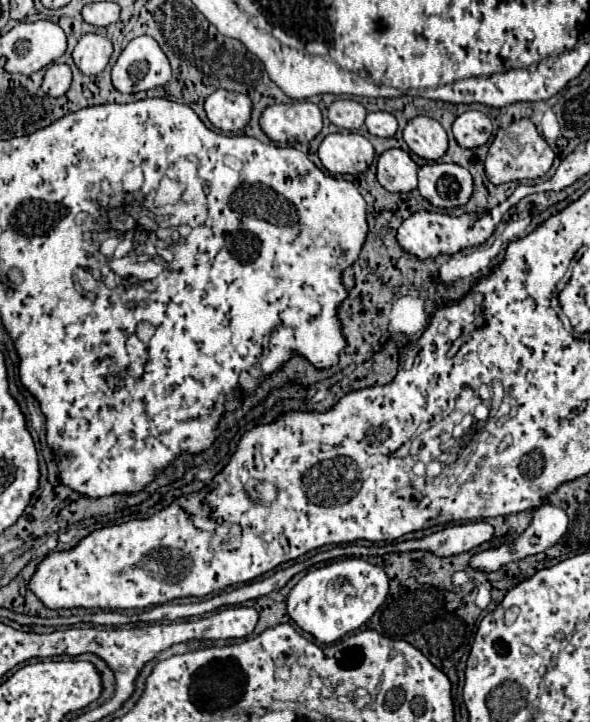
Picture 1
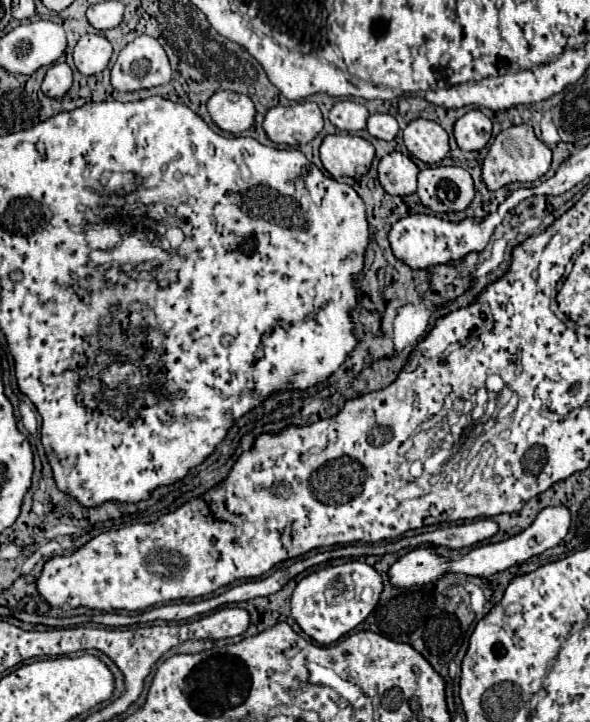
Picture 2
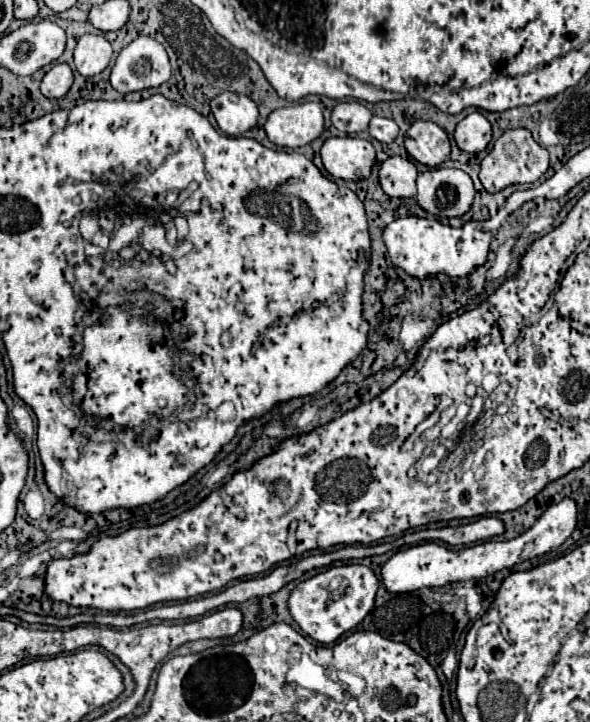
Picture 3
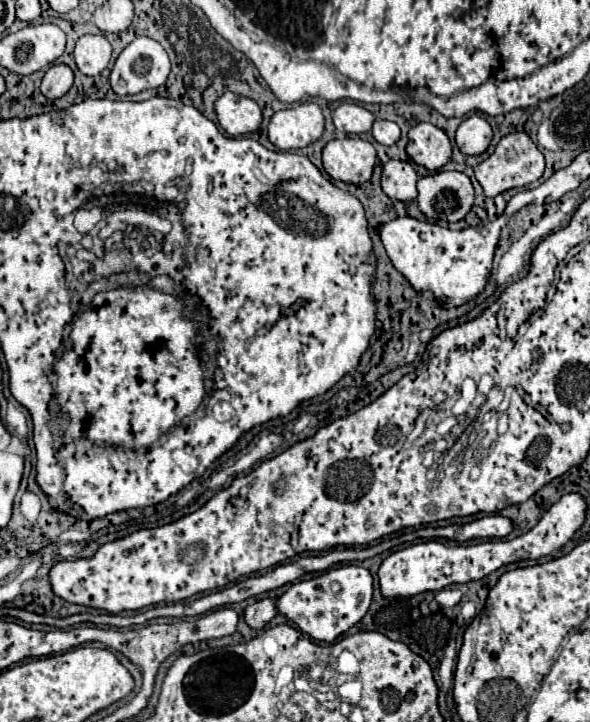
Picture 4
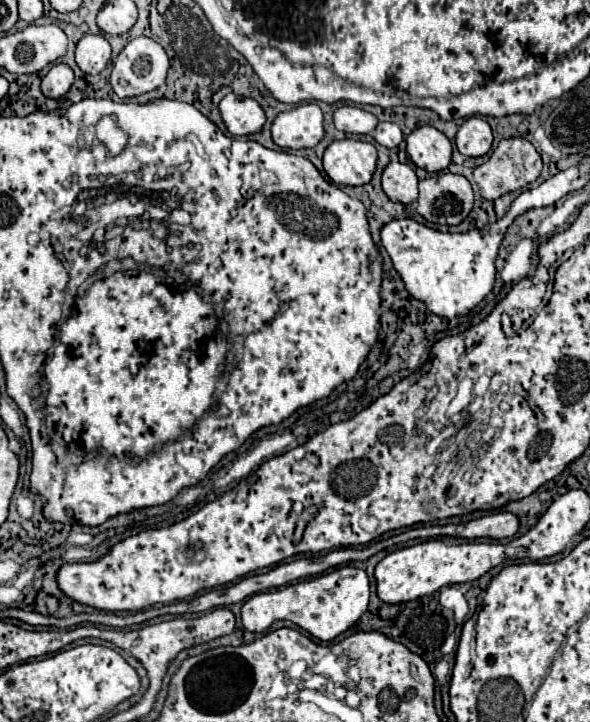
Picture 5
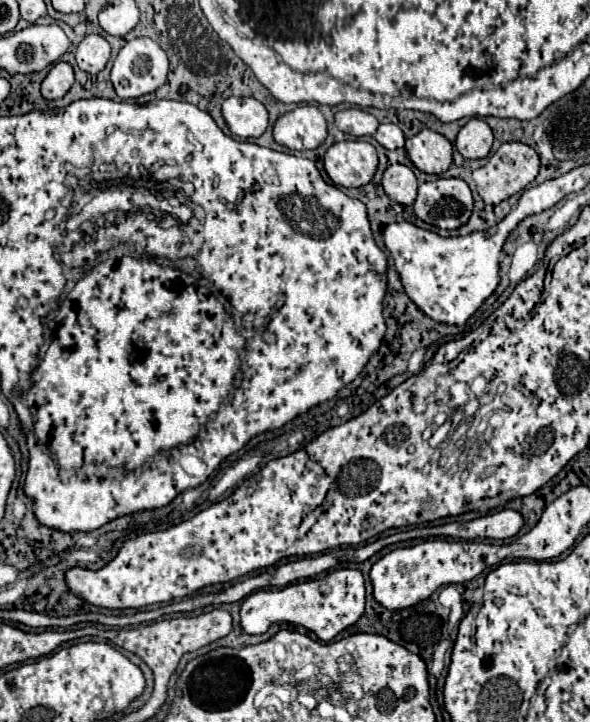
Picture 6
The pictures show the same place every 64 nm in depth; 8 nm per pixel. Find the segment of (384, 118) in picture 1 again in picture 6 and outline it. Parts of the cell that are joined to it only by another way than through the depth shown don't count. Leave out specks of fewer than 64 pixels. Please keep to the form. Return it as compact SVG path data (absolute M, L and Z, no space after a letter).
M380 124L380 128L376 130L374 138L378 140L378 144L382 144L382 146L388 148L388 150L402 148L404 142L406 142L402 130L400 130L396 124Z

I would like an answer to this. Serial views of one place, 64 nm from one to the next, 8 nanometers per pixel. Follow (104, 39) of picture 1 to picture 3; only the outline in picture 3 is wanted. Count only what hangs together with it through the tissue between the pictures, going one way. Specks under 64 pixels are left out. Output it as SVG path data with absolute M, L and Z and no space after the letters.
M84 34L78 38L74 48L74 64L82 76L96 76L100 74L112 58L110 42L98 34Z

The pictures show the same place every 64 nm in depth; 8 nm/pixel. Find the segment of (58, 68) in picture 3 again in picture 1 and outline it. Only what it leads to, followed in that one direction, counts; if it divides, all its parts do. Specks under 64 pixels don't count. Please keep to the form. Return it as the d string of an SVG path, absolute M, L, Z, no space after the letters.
M52 64L46 74L44 74L44 82L42 82L42 90L48 96L64 96L66 90L72 84L72 72L68 64Z

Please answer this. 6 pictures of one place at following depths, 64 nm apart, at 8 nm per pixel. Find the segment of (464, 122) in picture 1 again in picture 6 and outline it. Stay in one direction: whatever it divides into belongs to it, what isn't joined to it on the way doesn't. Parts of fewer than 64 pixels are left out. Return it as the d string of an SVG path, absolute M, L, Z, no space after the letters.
M472 118L462 126L456 148L464 158L486 158L492 148L492 130L482 118Z

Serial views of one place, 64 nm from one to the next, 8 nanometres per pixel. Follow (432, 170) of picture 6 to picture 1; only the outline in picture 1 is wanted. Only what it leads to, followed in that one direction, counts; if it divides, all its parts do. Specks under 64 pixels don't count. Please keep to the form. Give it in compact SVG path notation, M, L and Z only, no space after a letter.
M412 118L404 128L404 142L424 160L440 160L448 150L446 130L434 118Z

